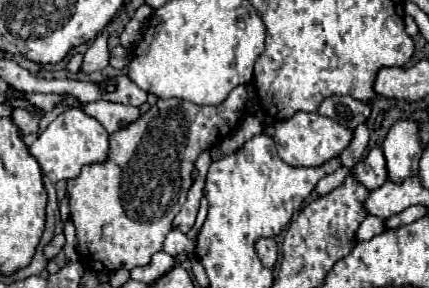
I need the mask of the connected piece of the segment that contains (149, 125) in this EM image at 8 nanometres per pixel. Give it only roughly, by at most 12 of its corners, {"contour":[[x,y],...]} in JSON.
{"contour":[[158,102],[68,180],[80,262],[146,266],[246,114]]}

